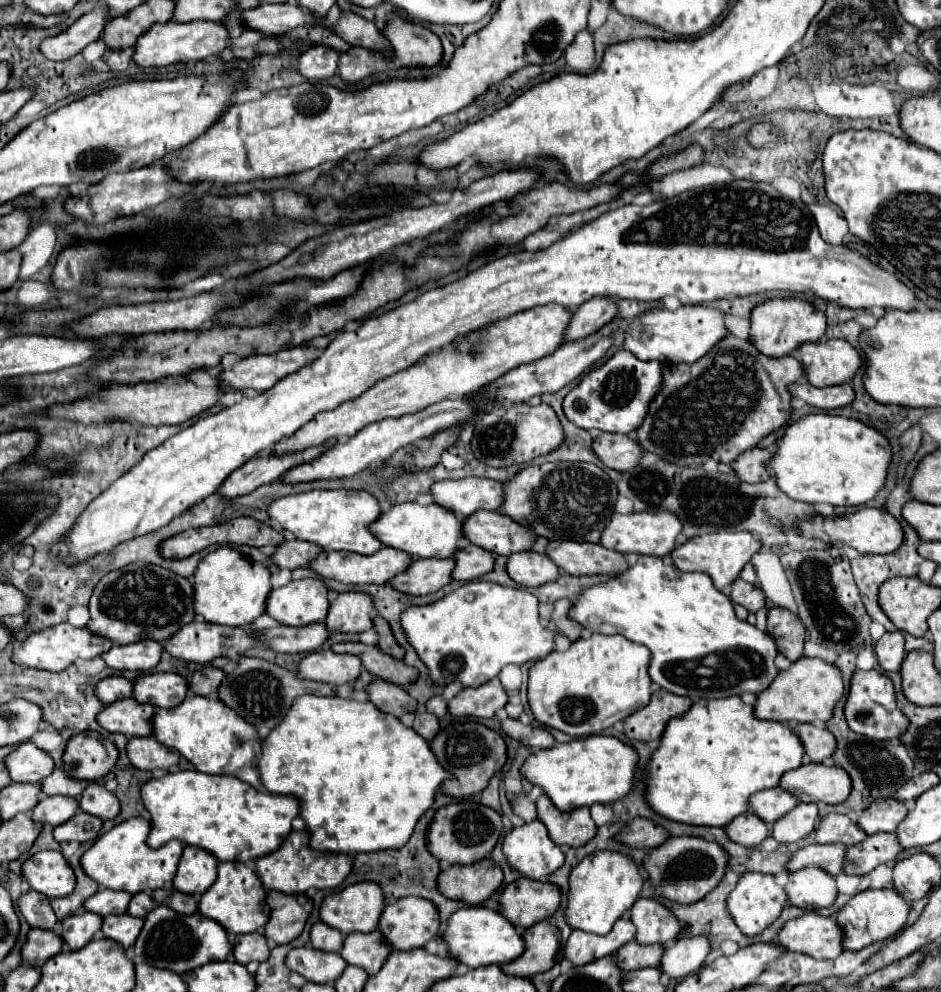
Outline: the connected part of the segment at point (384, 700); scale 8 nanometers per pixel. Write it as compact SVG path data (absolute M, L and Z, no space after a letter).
M381 679L369 683L365 687L369 701L381 711L381 713L391 713L395 717L401 717L405 713L417 711L417 701L407 695L405 689L393 687L393 683L385 683Z

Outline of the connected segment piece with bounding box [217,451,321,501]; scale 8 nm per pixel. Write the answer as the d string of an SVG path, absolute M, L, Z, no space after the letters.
M305 451L305 455L293 455L293 459L265 459L265 455L253 457L243 467L235 469L219 487L217 495L223 501L231 501L243 495L249 495L261 485L277 481L287 467L295 467L297 463L307 463L307 459L315 459L321 451Z

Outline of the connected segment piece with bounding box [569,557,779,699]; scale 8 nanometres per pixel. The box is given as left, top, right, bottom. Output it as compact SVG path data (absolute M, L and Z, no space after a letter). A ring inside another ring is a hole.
M639 557L639 561L623 571L621 575L587 587L579 593L575 603L569 609L569 619L577 621L583 627L589 627L593 633L603 635L623 635L629 641L641 643L651 651L649 661L649 677L659 687L675 693L687 695L691 699L697 697L731 697L743 693L759 693L777 677L777 667L773 659L777 657L777 649L773 645L773 637L747 621L739 621L733 611L733 603L727 595L715 589L713 581L705 573L681 573L673 565L665 565L659 557ZM715 655L715 665L707 665L705 659Z

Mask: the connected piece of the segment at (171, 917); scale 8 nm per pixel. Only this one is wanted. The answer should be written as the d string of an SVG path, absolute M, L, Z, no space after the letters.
M153 907L145 917L145 925L135 941L135 955L143 957L149 965L159 969L169 969L175 973L185 973L197 969L211 961L225 961L231 955L233 945L229 943L227 931L213 923L213 919L205 919L203 915L177 915L169 911L169 907Z

